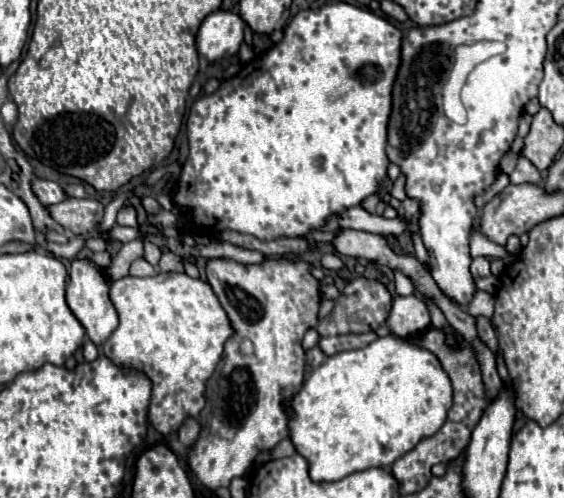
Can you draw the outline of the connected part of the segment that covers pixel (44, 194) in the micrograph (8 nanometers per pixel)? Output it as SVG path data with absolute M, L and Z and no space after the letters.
M34 178L32 188L34 188L34 194L38 196L38 200L40 200L44 206L50 206L50 204L60 204L60 202L64 202L64 200L68 198L66 190L64 190L58 182L52 182L52 180Z

